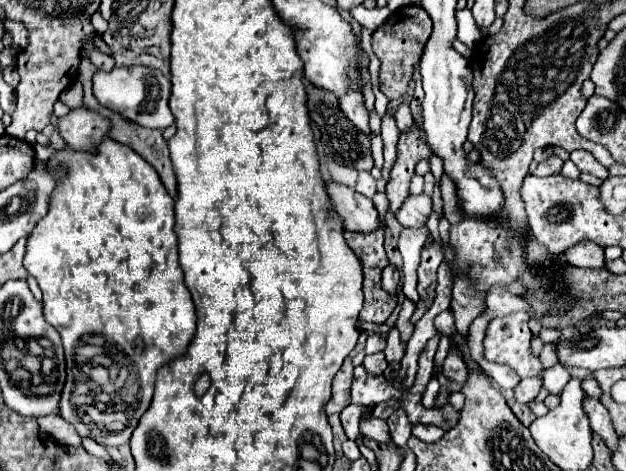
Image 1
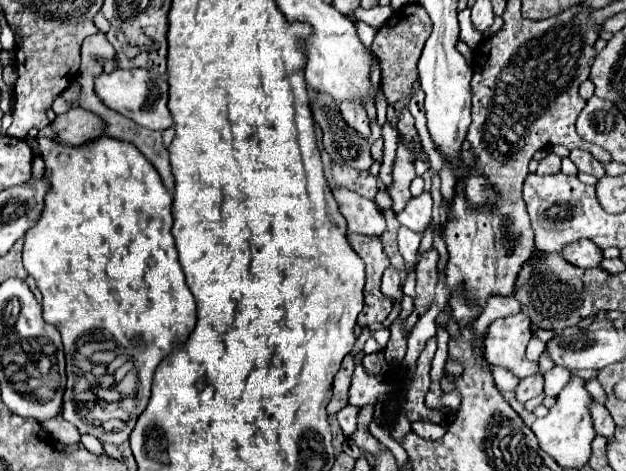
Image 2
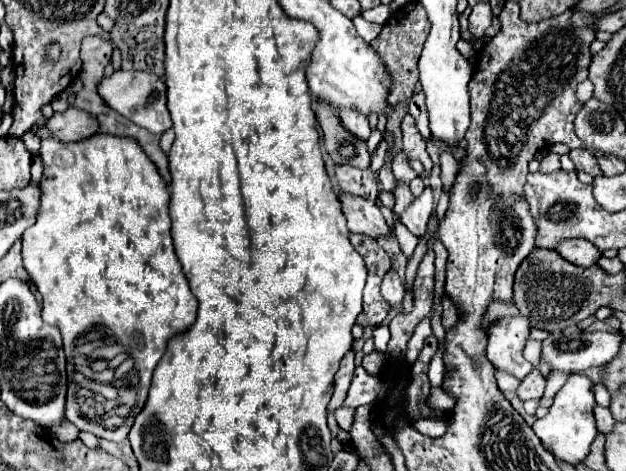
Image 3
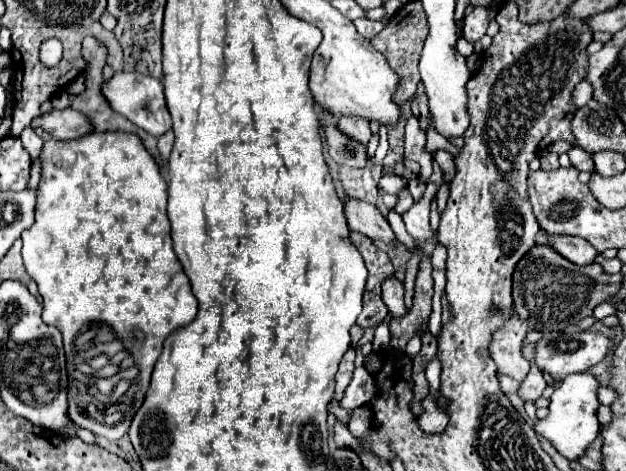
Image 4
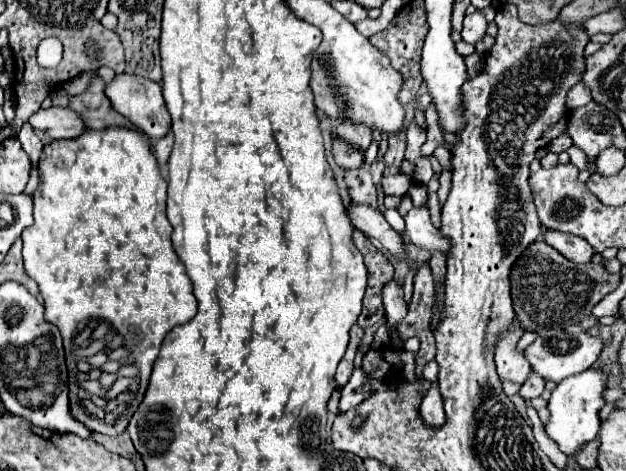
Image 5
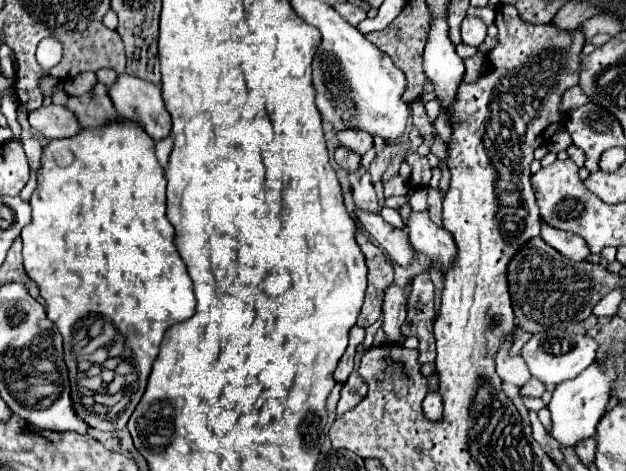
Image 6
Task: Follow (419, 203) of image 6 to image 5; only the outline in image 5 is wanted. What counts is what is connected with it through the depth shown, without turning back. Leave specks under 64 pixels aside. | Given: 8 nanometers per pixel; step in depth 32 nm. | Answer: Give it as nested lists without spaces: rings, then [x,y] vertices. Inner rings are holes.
[[[410,182],[410,190],[408,190],[408,194],[412,196],[412,202],[414,202],[414,206],[420,206],[422,202],[424,202],[424,198],[426,198],[426,186],[424,184],[420,184],[420,182]]]

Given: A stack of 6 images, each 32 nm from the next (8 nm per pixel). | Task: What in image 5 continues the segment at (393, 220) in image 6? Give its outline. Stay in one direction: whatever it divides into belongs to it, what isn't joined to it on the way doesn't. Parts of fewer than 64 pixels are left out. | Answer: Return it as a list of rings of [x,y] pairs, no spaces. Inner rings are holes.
[[[386,210],[386,212],[384,212],[384,218],[388,220],[388,224],[390,224],[396,232],[400,232],[400,236],[404,238],[404,242],[408,244],[408,236],[406,236],[406,232],[404,232],[404,218],[402,218],[396,210]]]

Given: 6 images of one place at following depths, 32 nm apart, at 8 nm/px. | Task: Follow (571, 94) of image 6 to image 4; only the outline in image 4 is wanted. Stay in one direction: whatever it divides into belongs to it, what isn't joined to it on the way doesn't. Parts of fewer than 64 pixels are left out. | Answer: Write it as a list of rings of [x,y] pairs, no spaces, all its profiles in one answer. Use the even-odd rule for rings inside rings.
[[[582,80],[578,86],[576,86],[576,90],[574,90],[574,104],[576,106],[584,106],[588,100],[592,98],[592,86],[590,86],[590,82],[586,82],[586,80]]]

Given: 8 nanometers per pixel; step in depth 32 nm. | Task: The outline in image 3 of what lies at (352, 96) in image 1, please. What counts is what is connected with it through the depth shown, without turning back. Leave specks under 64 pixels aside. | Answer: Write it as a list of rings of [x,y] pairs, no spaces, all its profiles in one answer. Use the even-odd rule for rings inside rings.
[[[340,112],[340,120],[358,138],[368,140],[368,136],[370,136],[370,124],[368,124],[366,116],[360,116],[360,112]]]

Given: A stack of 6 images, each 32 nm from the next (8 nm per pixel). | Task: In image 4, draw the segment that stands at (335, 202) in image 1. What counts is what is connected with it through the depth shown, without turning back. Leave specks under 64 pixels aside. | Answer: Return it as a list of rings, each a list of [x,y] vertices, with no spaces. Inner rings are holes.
[[[348,198],[344,202],[344,212],[352,232],[360,232],[372,240],[384,240],[386,244],[396,244],[396,236],[390,224],[374,204]]]

